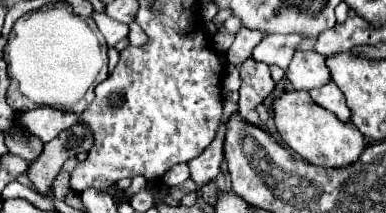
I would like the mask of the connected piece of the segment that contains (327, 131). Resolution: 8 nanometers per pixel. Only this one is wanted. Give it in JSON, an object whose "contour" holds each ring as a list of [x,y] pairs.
{"contour":[[[285,91],[281,93],[281,97],[273,99],[271,107],[275,127],[281,139],[307,163],[321,167],[347,167],[361,155],[367,145],[365,137],[361,135],[361,131],[357,131],[357,127],[339,121],[331,111],[319,107],[311,99],[309,91]]]}

